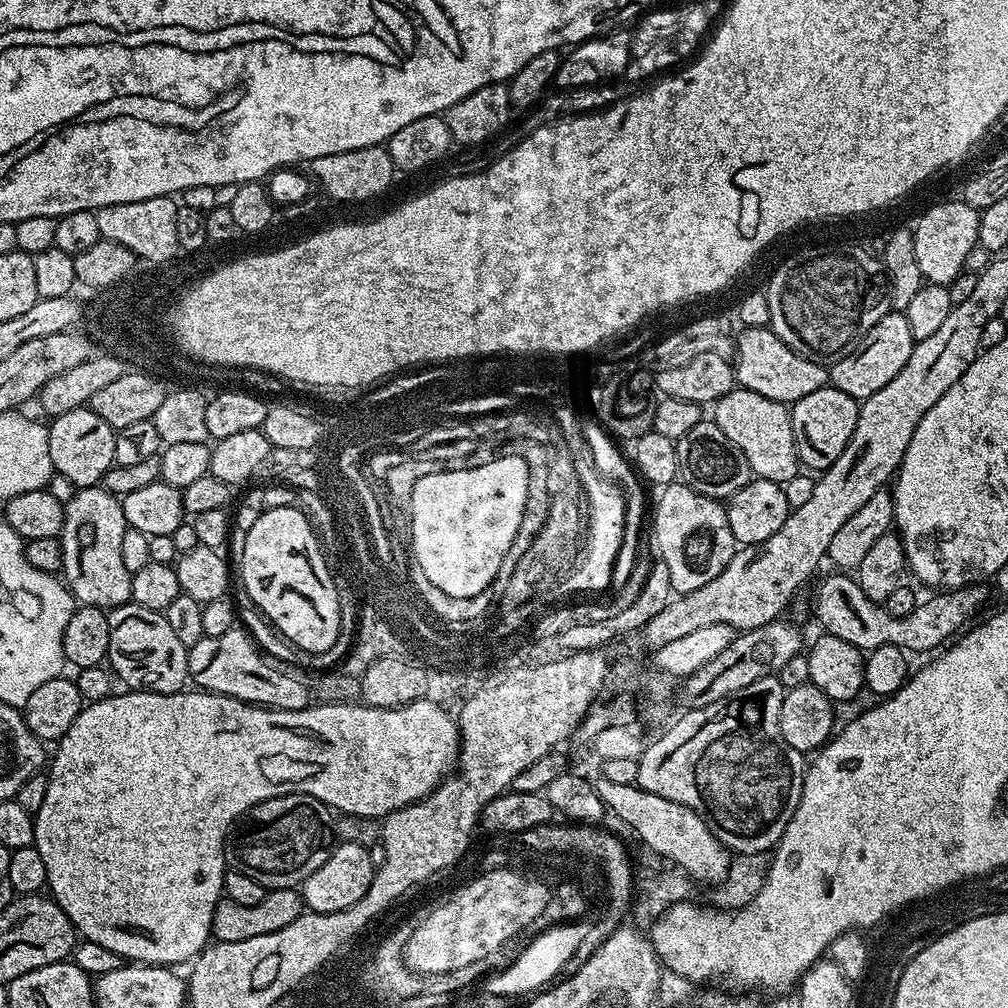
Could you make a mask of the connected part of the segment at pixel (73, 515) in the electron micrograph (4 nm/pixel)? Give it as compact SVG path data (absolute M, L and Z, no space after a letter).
M102 486L77 488L74 498L64 505L64 525L58 537L62 546L62 580L81 605L111 610L132 598L132 573L122 563L122 534L125 530L124 505L121 497L110 494Z

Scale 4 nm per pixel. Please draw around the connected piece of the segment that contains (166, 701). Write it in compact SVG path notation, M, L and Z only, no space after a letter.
M120 690L117 696L116 694L117 692L109 694L104 700L85 703L73 725L55 742L56 753L53 756L51 753L50 763L46 768L46 799L34 814L34 847L38 854L42 854L42 863L46 865L47 891L51 899L56 901L56 905L68 915L77 933L85 940L106 946L114 954L120 955L124 962L180 966L176 964L187 965L204 951L212 936L214 906L224 896L224 844L233 825L254 805L275 796L302 792L305 796L318 798L344 816L383 818L390 812L397 812L407 804L429 796L440 785L441 780L453 771L460 755L460 729L453 713L451 716L448 713L451 711L444 704L429 698L415 700L405 708L369 708L363 702L316 702L302 710L282 710L247 704L245 700L235 700L232 696L219 696L217 692L203 690L185 690L170 694Z

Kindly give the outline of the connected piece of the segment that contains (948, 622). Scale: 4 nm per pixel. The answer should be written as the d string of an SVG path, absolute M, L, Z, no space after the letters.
M836 575L840 576L828 576L816 588L816 620L827 635L842 638L842 642L850 642L850 646L865 654L873 652L878 646L898 646L908 654L935 653L961 631L964 620L982 611L988 600L989 585L977 582L964 588L937 591L929 600L921 599L910 614L895 616L887 612L883 604L875 604L866 598L866 594L862 594L862 586L858 586L851 575Z

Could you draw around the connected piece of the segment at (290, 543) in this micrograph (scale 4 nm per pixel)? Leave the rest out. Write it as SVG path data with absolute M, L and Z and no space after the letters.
M296 506L266 510L246 533L240 579L265 618L301 653L330 650L339 636L340 608L332 569L311 522Z

